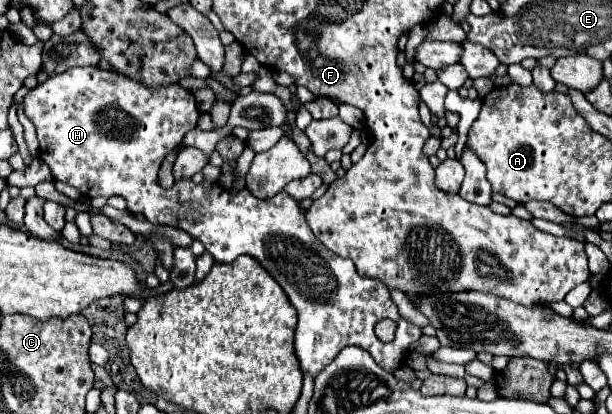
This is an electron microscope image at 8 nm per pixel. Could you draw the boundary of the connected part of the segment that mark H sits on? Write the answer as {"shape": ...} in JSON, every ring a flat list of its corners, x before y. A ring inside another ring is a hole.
{"shape":[[96,66,70,68,58,76,50,76,44,84,32,88,24,98,24,112,36,126,36,136,40,142,38,156,42,162,48,164,54,180,74,186,86,198,122,196,128,210,134,214,144,214,150,224,174,226,200,240,206,252,216,262,230,264,240,254,256,258,262,268,266,268,266,272,280,284,290,304,298,312,296,356,300,360,302,372,310,372,312,376,316,376,346,346,360,346,368,350,376,364,380,364,386,372,394,372,404,362,410,344,414,344,422,336,422,330,418,326,398,314,398,308,390,300,388,288,382,282,360,276,350,258,340,258,320,244,320,240,310,232,310,226,306,224,304,212,300,210,298,202,286,192,278,192,272,198,260,200,246,188,230,192,218,182,206,180,196,184,192,182,192,178,182,178,168,190,158,184,158,170,166,154,180,144,180,138,184,138,188,130,196,128,200,116,192,92,184,90,182,86,170,84,148,88,138,80,126,78,116,72,104,72],[382,318,390,318,398,324,396,336,388,344,380,342,374,334,374,326]]}

